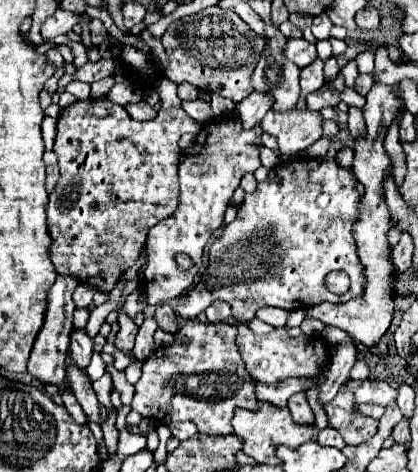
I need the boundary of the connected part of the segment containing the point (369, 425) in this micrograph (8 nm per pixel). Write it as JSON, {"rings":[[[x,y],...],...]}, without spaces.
{"rings":[[[341,389],[333,401],[325,403],[323,409],[327,413],[329,427],[339,431],[347,445],[361,445],[377,433],[379,421],[357,413],[355,395],[349,389]]]}

